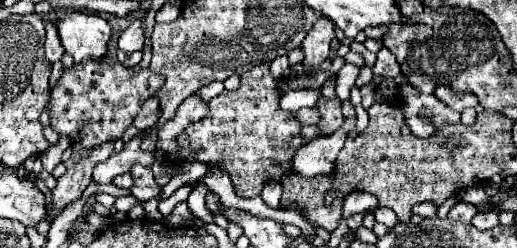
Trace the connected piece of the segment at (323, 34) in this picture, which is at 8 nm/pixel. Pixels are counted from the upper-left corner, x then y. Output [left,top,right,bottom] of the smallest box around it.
[302,17,336,73]

